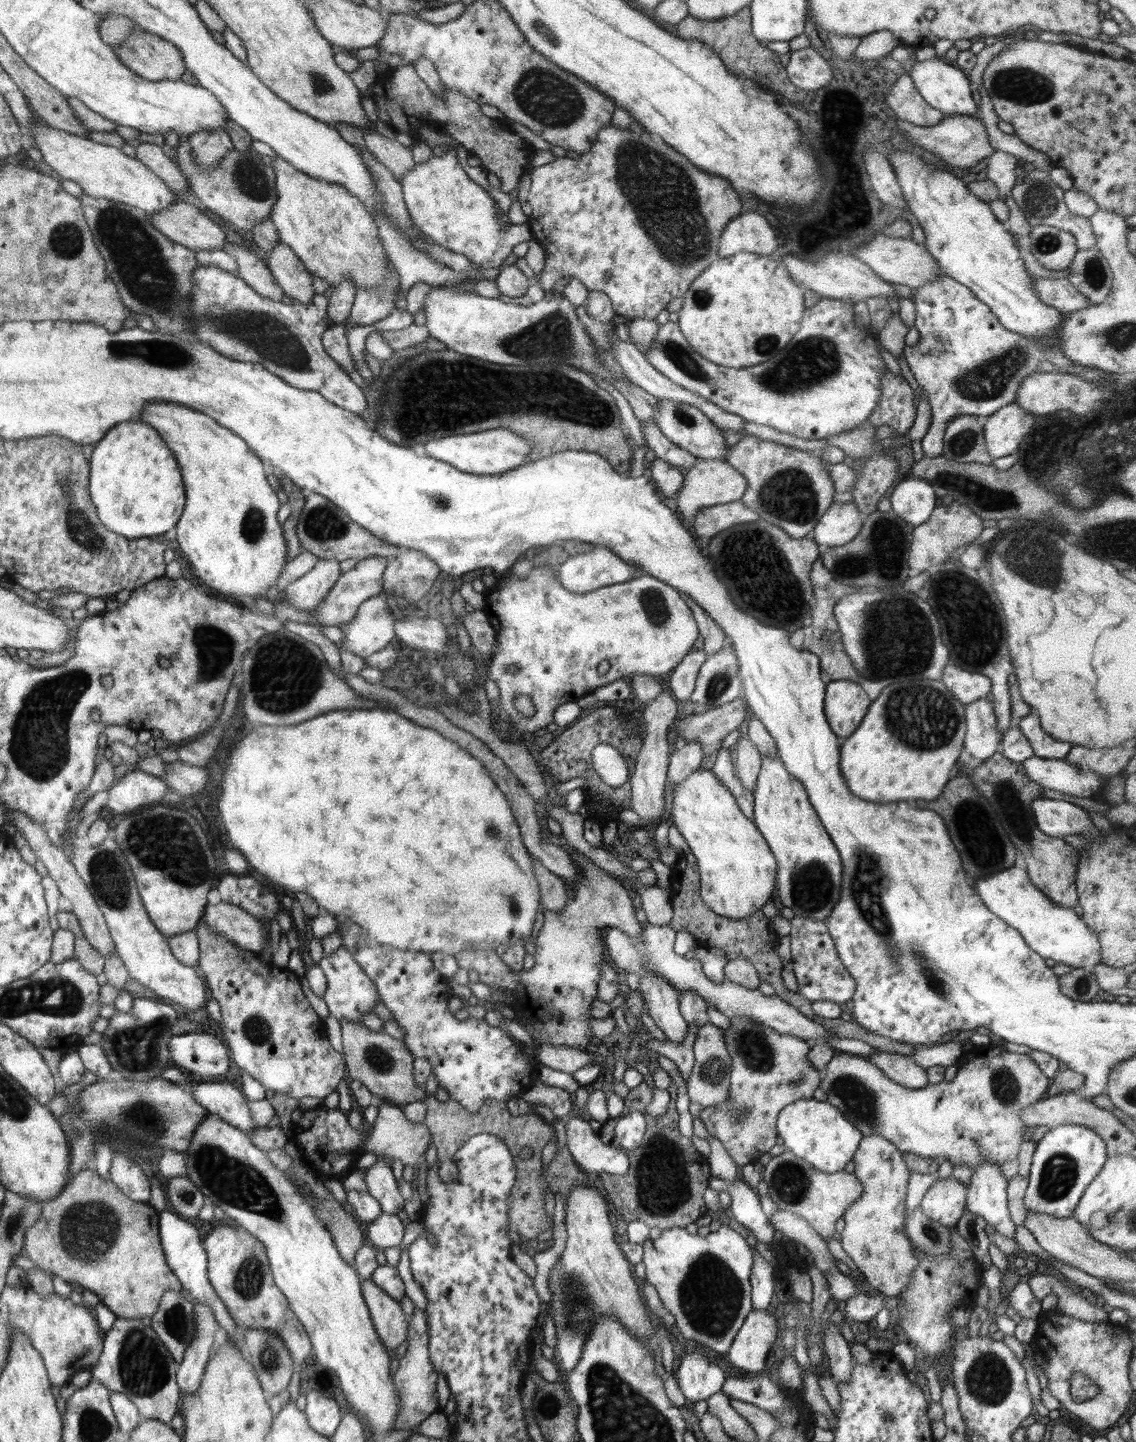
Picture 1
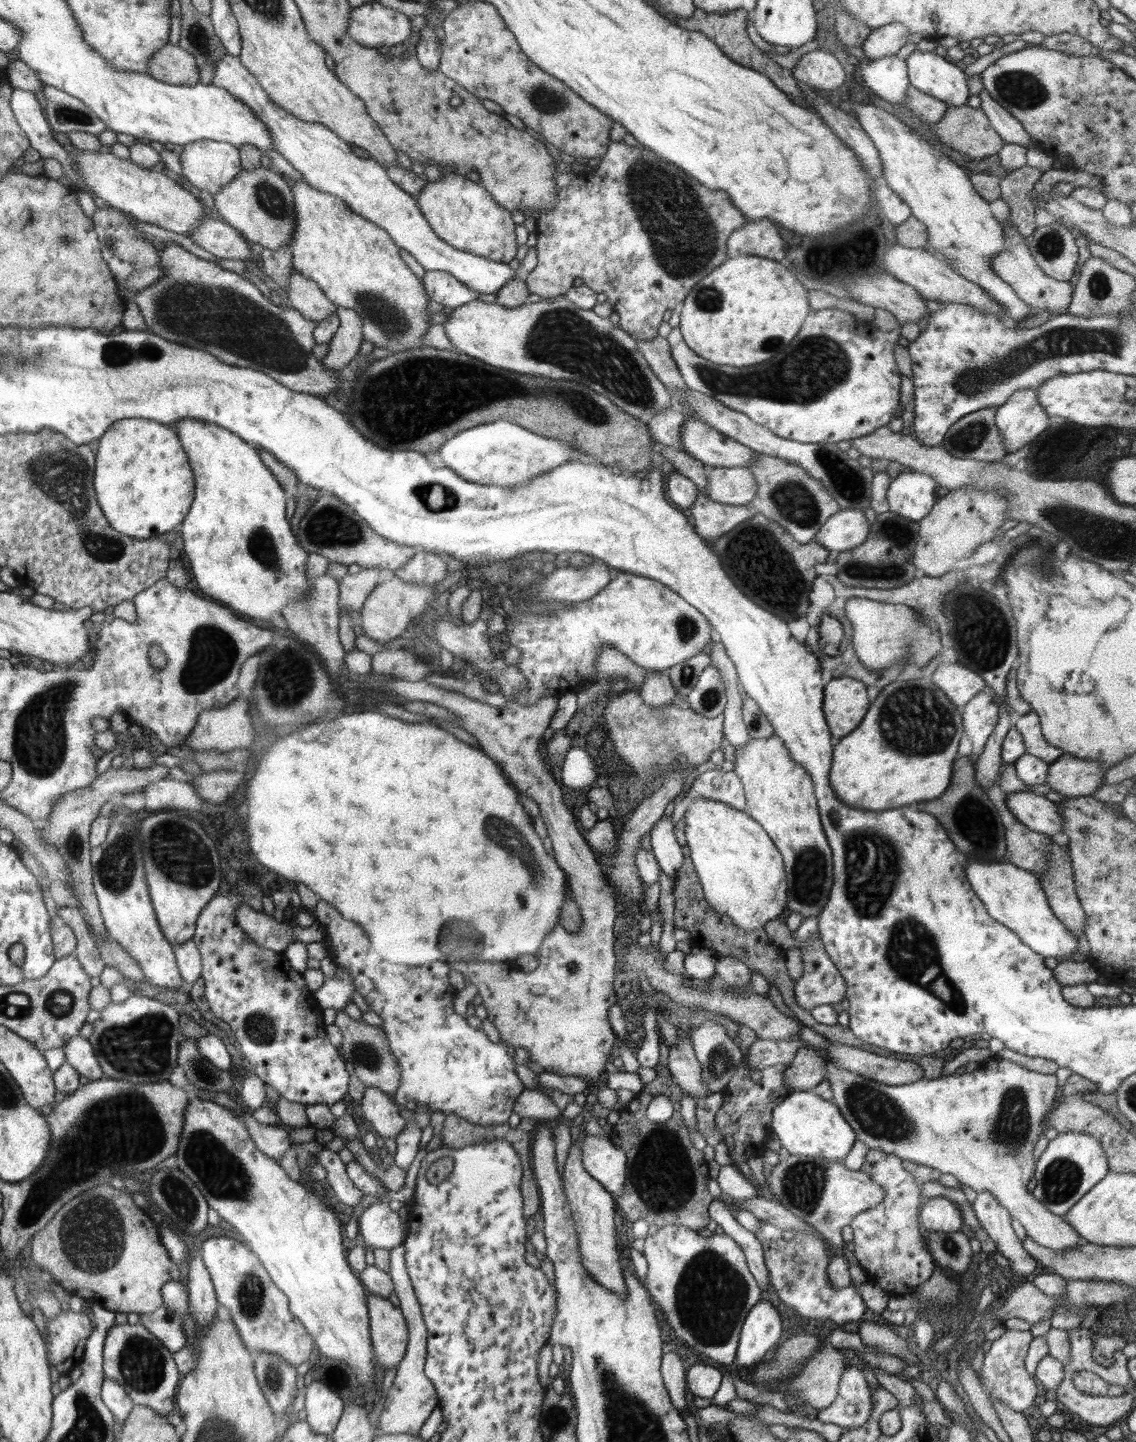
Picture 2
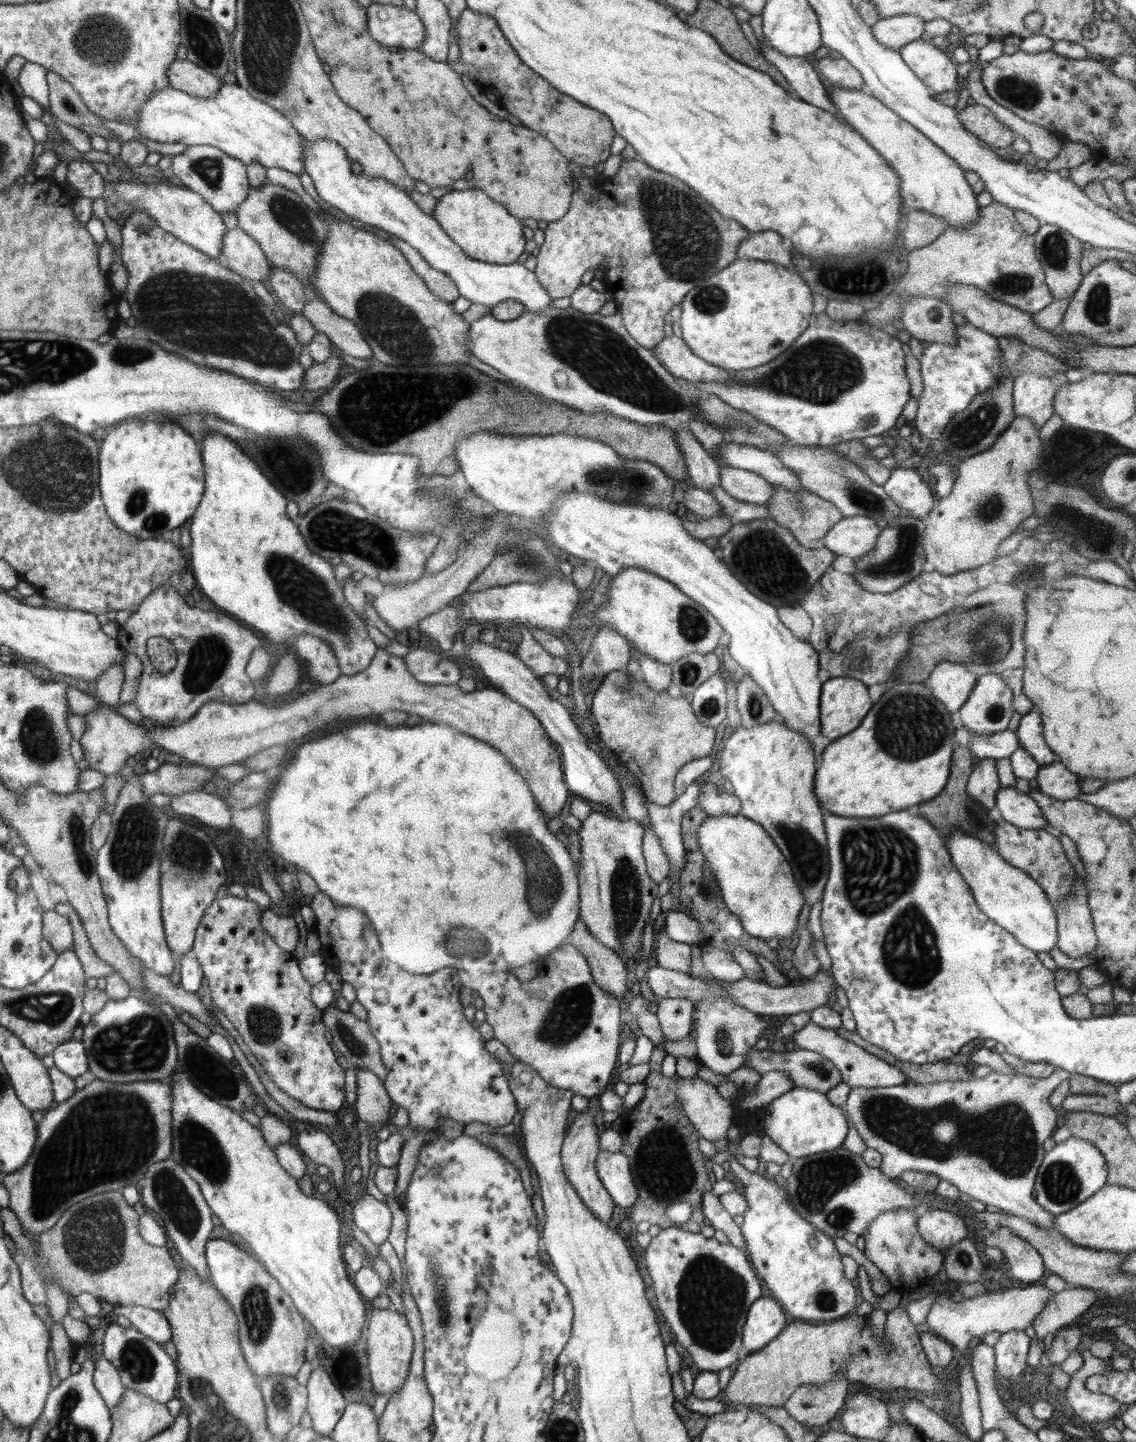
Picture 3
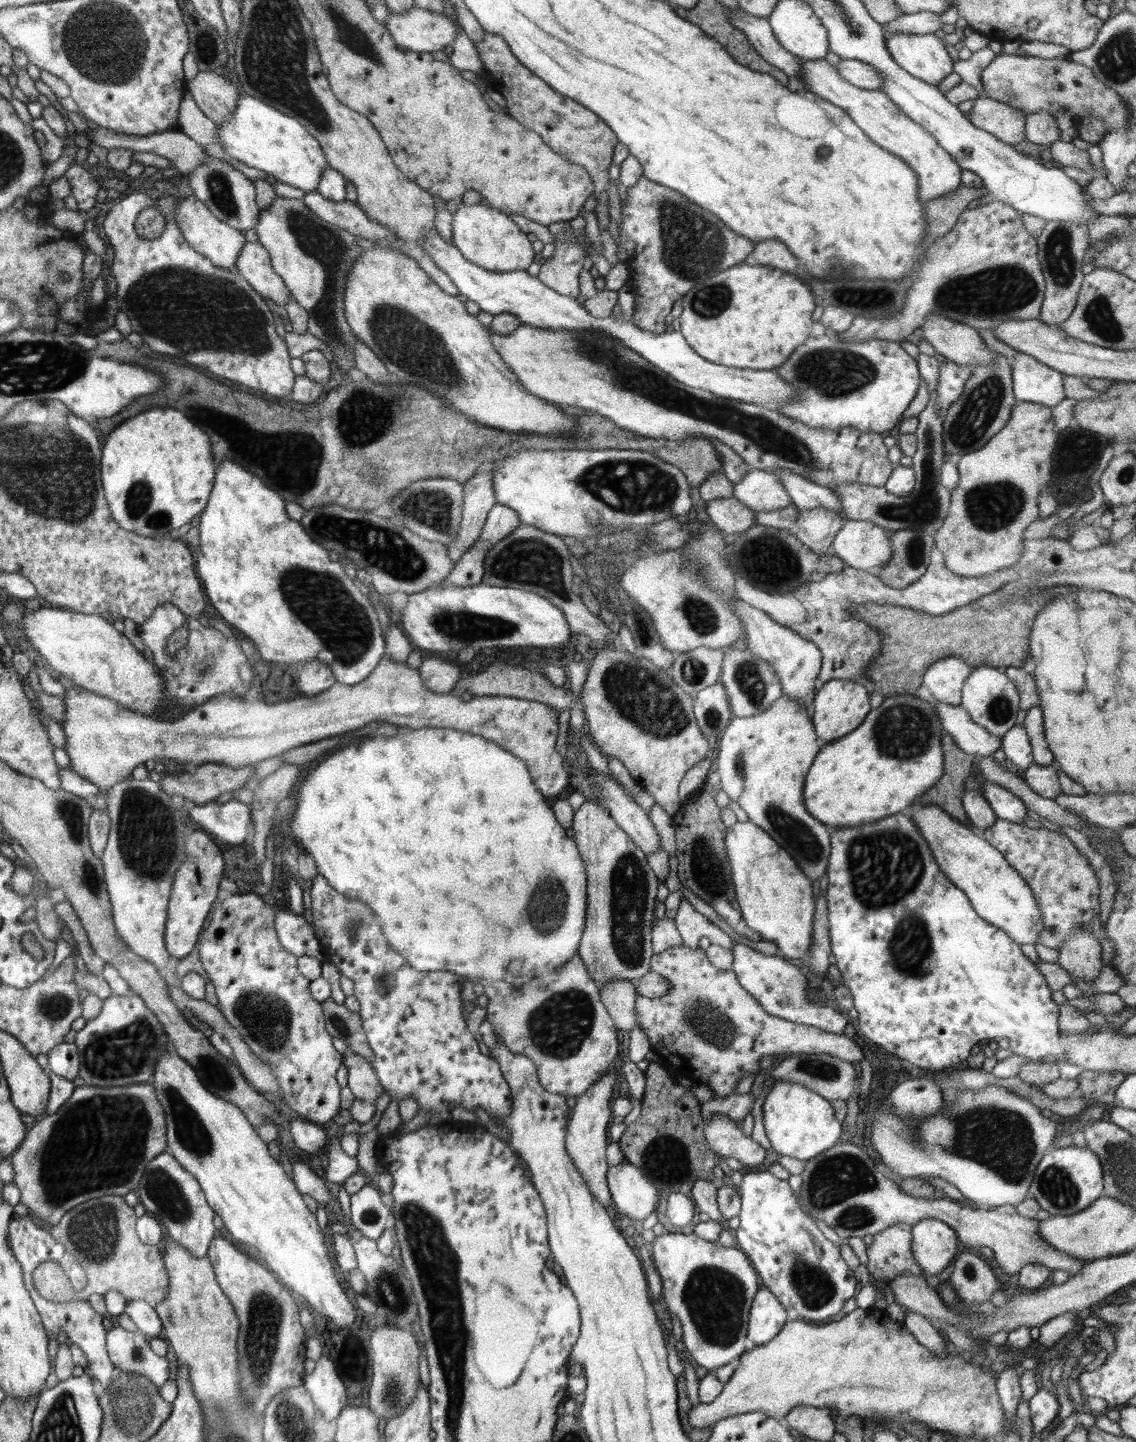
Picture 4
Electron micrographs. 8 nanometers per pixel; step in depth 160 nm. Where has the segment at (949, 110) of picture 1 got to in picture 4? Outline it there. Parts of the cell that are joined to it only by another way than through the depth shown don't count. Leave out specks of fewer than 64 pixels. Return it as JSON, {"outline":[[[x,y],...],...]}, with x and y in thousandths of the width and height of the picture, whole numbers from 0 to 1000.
{"outline":[[[782,23],[780,33],[792,47],[817,58],[826,60],[839,50],[835,34],[822,24]]]}

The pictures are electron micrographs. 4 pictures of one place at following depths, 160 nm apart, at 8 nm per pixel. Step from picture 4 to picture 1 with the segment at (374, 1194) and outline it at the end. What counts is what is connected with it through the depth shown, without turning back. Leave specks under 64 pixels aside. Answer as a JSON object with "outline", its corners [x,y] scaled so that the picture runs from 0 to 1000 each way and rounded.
{"outline":[[[336,840],[333,845],[323,848],[324,862],[327,861],[331,865],[336,865],[352,864],[357,856],[357,851],[350,843]]]}

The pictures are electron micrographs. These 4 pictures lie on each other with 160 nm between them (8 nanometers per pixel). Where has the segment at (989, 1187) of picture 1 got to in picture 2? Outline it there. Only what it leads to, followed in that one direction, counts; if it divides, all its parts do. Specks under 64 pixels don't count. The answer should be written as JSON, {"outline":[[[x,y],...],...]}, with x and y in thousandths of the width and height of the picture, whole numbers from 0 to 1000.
{"outline":[[[872,827],[860,828],[855,836],[864,851],[877,862],[878,868],[891,876],[892,881],[901,886],[915,881],[913,874],[908,872],[901,861],[893,855],[889,840]]]}

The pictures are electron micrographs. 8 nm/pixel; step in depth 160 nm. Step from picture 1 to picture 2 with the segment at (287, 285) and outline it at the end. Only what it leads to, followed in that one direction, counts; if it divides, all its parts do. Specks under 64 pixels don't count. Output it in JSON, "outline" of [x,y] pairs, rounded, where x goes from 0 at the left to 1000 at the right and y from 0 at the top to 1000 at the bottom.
{"outline":[[[260,186],[254,191],[254,207],[257,214],[278,224],[297,216],[296,212],[274,193],[266,191]]]}

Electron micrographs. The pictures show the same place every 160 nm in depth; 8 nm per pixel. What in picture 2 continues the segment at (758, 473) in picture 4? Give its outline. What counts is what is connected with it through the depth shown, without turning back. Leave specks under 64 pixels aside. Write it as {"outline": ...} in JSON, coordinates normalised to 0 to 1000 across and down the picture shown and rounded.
{"outline":[[[630,323],[622,330],[621,344],[629,348],[653,351],[660,350],[666,334],[658,325]]]}

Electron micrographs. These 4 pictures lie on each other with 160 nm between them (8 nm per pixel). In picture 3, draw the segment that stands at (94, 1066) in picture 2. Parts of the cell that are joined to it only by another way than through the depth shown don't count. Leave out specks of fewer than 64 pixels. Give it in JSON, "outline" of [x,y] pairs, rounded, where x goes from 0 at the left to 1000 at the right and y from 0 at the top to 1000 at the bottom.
{"outline":[[[63,720],[62,722],[54,723],[48,728],[48,739],[63,746],[79,747],[78,737],[75,725],[72,722]]]}

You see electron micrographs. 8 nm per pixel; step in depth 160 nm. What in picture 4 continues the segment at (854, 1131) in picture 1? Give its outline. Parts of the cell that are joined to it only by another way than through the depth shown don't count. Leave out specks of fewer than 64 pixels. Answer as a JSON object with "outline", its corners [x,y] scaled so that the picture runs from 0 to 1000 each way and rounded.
{"outline":[[[682,748],[671,770],[673,785],[685,800],[710,805],[740,792],[741,778],[734,775],[731,764],[705,752]]]}

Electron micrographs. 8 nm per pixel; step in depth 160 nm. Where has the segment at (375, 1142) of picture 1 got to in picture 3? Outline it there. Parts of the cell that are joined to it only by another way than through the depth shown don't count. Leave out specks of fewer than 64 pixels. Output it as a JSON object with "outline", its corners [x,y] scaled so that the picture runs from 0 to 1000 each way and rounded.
{"outline":[[[313,741],[314,762],[312,771],[319,781],[335,778],[344,778],[343,771],[346,764],[343,763],[337,750],[327,743]]]}

